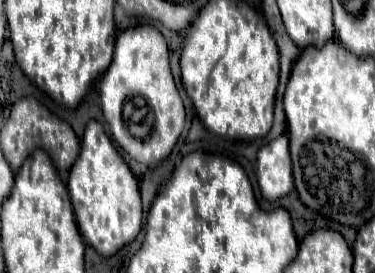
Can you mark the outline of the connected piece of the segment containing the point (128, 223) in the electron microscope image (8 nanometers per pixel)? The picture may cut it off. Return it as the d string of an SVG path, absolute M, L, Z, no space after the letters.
M98 121L86 125L82 137L82 149L76 165L70 169L68 193L74 207L74 217L82 237L104 257L114 255L124 245L128 245L142 227L142 205L138 193L138 181L130 167L118 155L108 135Z

